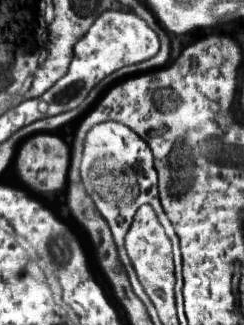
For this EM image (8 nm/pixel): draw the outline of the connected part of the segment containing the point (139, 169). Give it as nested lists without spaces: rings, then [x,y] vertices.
[[[102,121],[102,123],[94,125],[86,135],[80,175],[82,175],[82,183],[88,191],[88,195],[94,199],[98,211],[108,221],[108,225],[114,233],[114,241],[118,245],[120,261],[124,263],[124,267],[128,271],[128,277],[130,277],[130,283],[132,283],[134,291],[138,293],[140,299],[146,299],[146,293],[144,293],[140,281],[136,279],[136,271],[130,265],[130,259],[128,259],[126,249],[124,249],[124,237],[130,229],[130,221],[134,219],[136,209],[144,203],[152,205],[160,223],[162,223],[162,227],[168,231],[168,237],[170,239],[178,237],[174,233],[174,227],[168,221],[162,205],[160,205],[160,199],[158,199],[158,173],[154,169],[154,157],[152,157],[152,151],[148,147],[148,143],[140,135],[136,135],[130,127],[126,127],[118,121]]]

